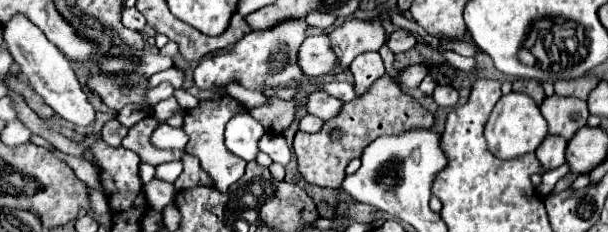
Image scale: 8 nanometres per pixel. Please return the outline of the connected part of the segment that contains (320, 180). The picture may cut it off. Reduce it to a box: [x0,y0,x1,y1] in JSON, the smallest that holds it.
[294,74,434,188]

